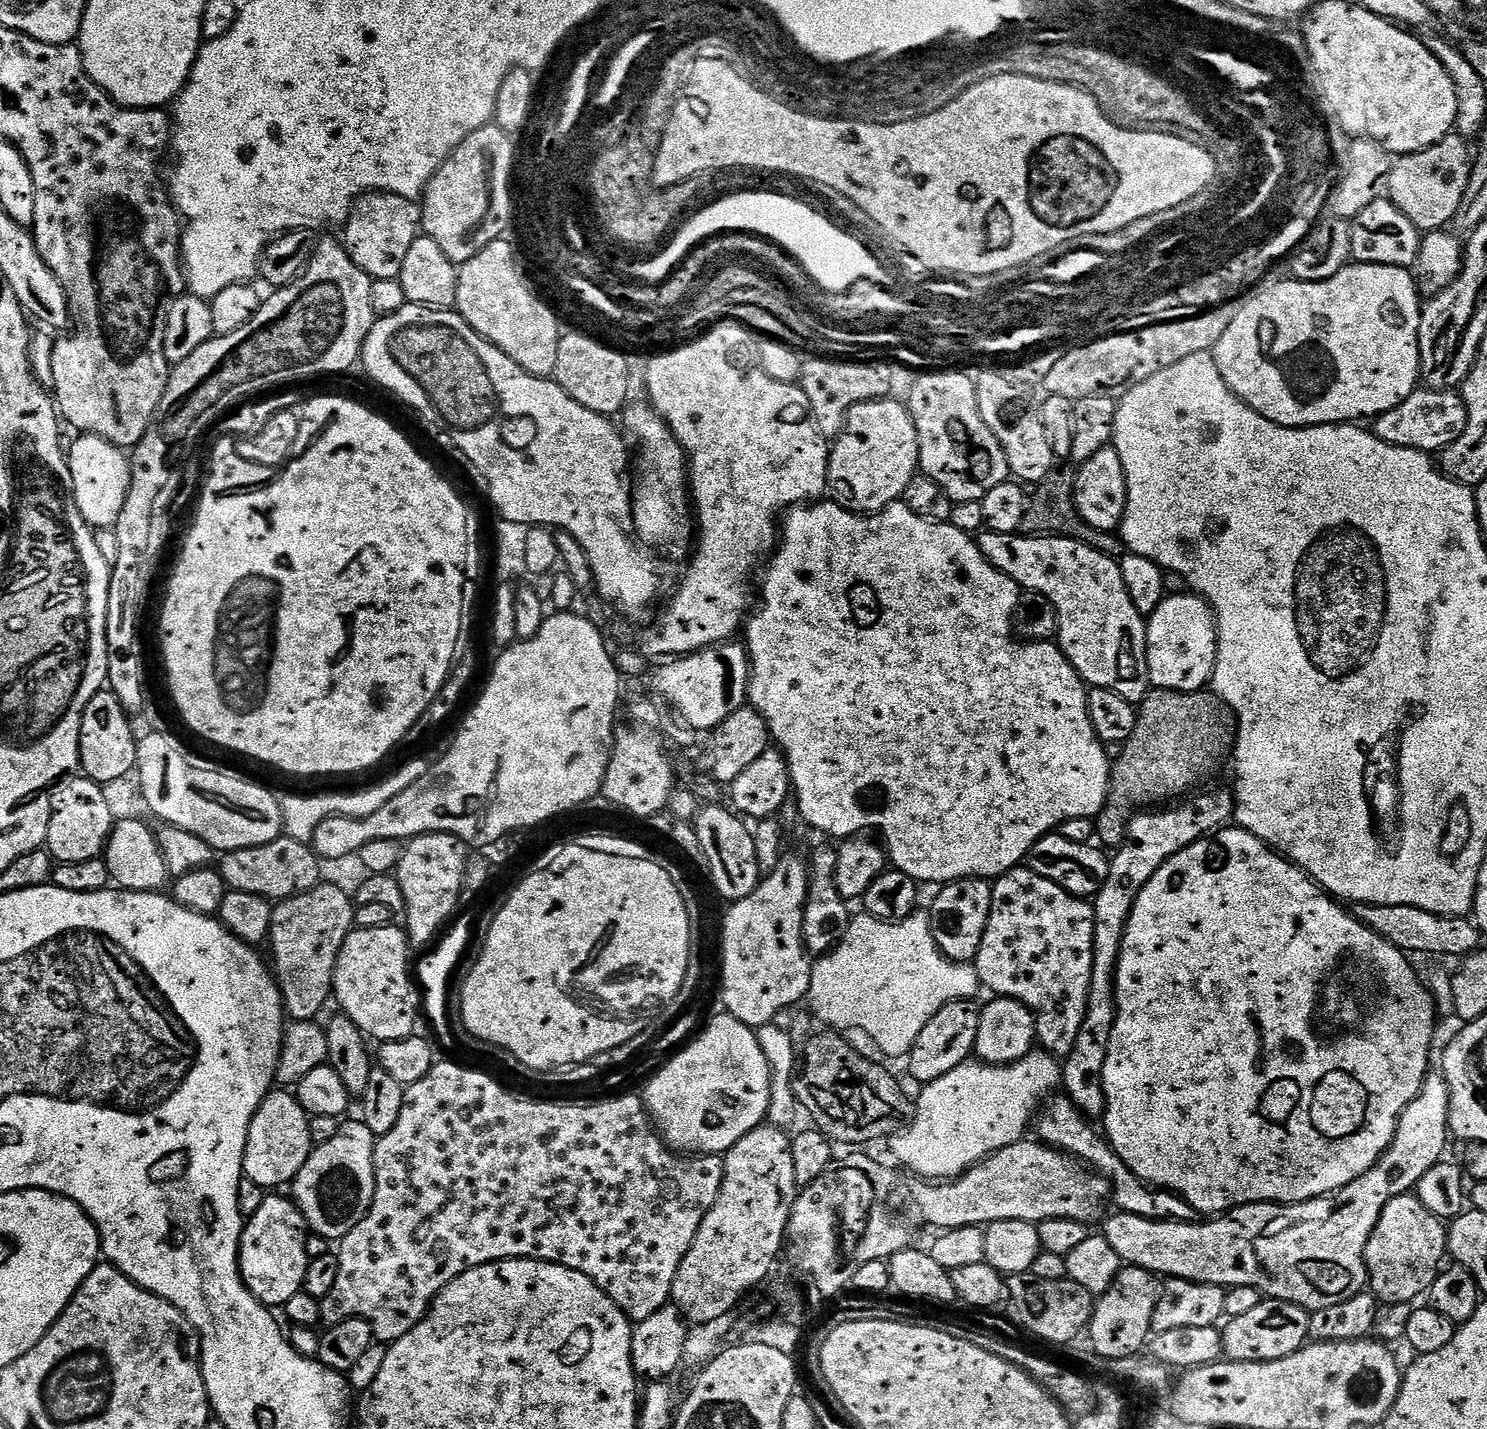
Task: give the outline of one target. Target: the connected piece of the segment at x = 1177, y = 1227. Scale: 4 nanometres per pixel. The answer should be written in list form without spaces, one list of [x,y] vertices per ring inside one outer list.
[[[1437,1082],[1433,1086],[1432,1092],[1419,1094],[1415,1096],[1400,1113],[1395,1131],[1391,1134],[1391,1139],[1387,1142],[1387,1147],[1380,1152],[1379,1156],[1372,1165],[1365,1169],[1363,1173],[1350,1180],[1346,1186],[1342,1186],[1337,1192],[1330,1192],[1327,1196],[1319,1196],[1313,1200],[1306,1202],[1298,1202],[1297,1204],[1241,1204],[1240,1207],[1231,1209],[1223,1214],[1217,1215],[1215,1218],[1208,1218],[1205,1224],[1196,1224],[1197,1222],[1189,1222],[1187,1220],[1148,1220],[1145,1216],[1135,1216],[1129,1212],[1117,1211],[1116,1216],[1112,1216],[1104,1224],[1102,1235],[1106,1242],[1114,1248],[1114,1254],[1118,1254],[1121,1261],[1125,1265],[1133,1268],[1145,1268],[1148,1272],[1155,1274],[1160,1278],[1173,1276],[1179,1280],[1189,1280],[1195,1284],[1215,1284],[1221,1289],[1229,1288],[1253,1288],[1260,1292],[1261,1297],[1271,1298],[1274,1300],[1285,1300],[1291,1304],[1297,1304],[1299,1308],[1305,1310],[1315,1310],[1322,1308],[1326,1304],[1331,1304],[1337,1298],[1343,1297],[1349,1291],[1348,1287],[1352,1284],[1352,1267],[1357,1267],[1358,1261],[1362,1256],[1364,1241],[1370,1231],[1370,1221],[1373,1219],[1374,1213],[1387,1202],[1392,1196],[1405,1195],[1410,1189],[1415,1187],[1415,1184],[1424,1173],[1429,1169],[1437,1167],[1441,1163],[1440,1155],[1444,1152],[1444,1143],[1450,1140],[1448,1131],[1448,1109],[1441,1103],[1442,1097],[1445,1095],[1446,1088],[1443,1083]]]

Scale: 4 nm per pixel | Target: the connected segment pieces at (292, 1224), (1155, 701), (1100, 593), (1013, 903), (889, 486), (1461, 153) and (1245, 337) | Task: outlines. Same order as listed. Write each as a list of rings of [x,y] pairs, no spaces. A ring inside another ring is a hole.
[[[268,1194],[244,1222],[240,1233],[240,1277],[262,1303],[269,1306],[283,1305],[297,1295],[304,1284],[304,1274],[310,1259],[304,1249],[306,1237],[302,1217],[295,1203],[287,1195]]]
[[[1157,688],[1149,691],[1139,701],[1136,708],[1136,724],[1128,739],[1119,745],[1118,751],[1120,753],[1117,754],[1116,760],[1114,756],[1110,764],[1106,799],[1098,816],[1098,832],[1104,836],[1110,835],[1116,827],[1119,829],[1122,822],[1127,821],[1130,814],[1137,810],[1144,810],[1149,806],[1164,806],[1177,798],[1187,797],[1195,789],[1192,788],[1195,784],[1202,783],[1219,766],[1220,759],[1230,752],[1230,716],[1226,705],[1211,690],[1175,692]]]
[[[984,530],[975,537],[974,541],[977,547],[980,548],[981,554],[985,556],[985,558],[988,559],[988,561],[990,561],[990,563],[994,565],[998,571],[1006,573],[1008,577],[1015,582],[1015,584],[1020,585],[1021,589],[1042,594],[1050,602],[1050,606],[1052,606],[1056,611],[1056,631],[1054,633],[1055,643],[1058,645],[1061,654],[1063,654],[1070,662],[1072,669],[1080,675],[1080,678],[1084,681],[1085,685],[1094,688],[1105,688],[1106,690],[1110,690],[1114,694],[1118,694],[1127,700],[1131,700],[1133,702],[1139,701],[1141,697],[1145,695],[1146,688],[1142,683],[1141,673],[1138,671],[1138,648],[1137,645],[1136,648],[1132,645],[1132,631],[1134,631],[1136,627],[1136,631],[1141,627],[1142,614],[1136,609],[1132,600],[1128,598],[1128,592],[1124,588],[1124,583],[1120,577],[1119,563],[1117,563],[1113,557],[1100,553],[1098,550],[1092,549],[1090,545],[1078,542],[1067,534],[1061,534],[1061,536],[1020,535],[1021,534],[1013,534],[1011,532],[990,532]]]
[[[1023,866],[1011,868],[1009,872],[1004,872],[1001,876],[995,877],[995,879],[991,881],[991,884],[992,897],[990,897],[989,900],[987,897],[986,919],[984,927],[978,937],[978,943],[974,949],[974,957],[976,956],[976,964],[974,963],[975,974],[980,979],[981,985],[983,985],[985,989],[989,988],[989,990],[992,991],[989,993],[995,994],[996,996],[1009,996],[1011,1000],[1017,1000],[1023,1008],[1028,1009],[1031,1019],[1034,1021],[1035,1039],[1039,1041],[1039,1043],[1041,1040],[1041,1042],[1045,1044],[1041,1044],[1045,1049],[1053,1050],[1052,1048],[1056,1047],[1059,1049],[1061,1045],[1069,1039],[1073,1029],[1079,1025],[1086,1011],[1087,990],[1090,986],[1090,983],[1088,984],[1088,975],[1092,972],[1091,940],[1094,932],[1092,909],[1081,897],[1070,895],[1066,890],[1062,890],[1062,886],[1058,886],[1038,874],[1034,874],[1030,869]]]
[[[896,398],[887,400],[867,400],[864,404],[855,404],[843,417],[844,429],[836,441],[831,441],[828,454],[828,486],[832,492],[831,499],[841,504],[850,512],[871,514],[885,508],[887,504],[901,499],[904,487],[907,486],[918,468],[916,455],[916,432],[909,418],[908,409]]]
[[[1458,134],[1443,136],[1434,146],[1396,156],[1391,161],[1386,177],[1387,199],[1406,216],[1414,226],[1425,233],[1443,229],[1456,214],[1460,199],[1470,182],[1469,141]]]
[[[1349,262],[1342,270],[1338,270],[1330,278],[1322,282],[1302,282],[1291,278],[1272,280],[1253,287],[1239,301],[1238,307],[1233,311],[1228,325],[1222,330],[1220,337],[1210,349],[1212,362],[1222,382],[1246,406],[1250,406],[1262,418],[1287,428],[1309,428],[1319,424],[1346,424],[1363,421],[1363,416],[1375,418],[1386,410],[1394,410],[1417,387],[1418,371],[1420,368],[1418,353],[1418,324],[1417,317],[1422,311],[1422,300],[1416,297],[1416,284],[1413,273],[1408,268],[1398,266],[1374,266],[1373,264],[1358,264]]]

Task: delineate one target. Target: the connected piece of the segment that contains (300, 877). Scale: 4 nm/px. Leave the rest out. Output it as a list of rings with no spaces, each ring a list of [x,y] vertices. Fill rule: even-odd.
[[[281,834],[276,840],[262,846],[250,846],[242,850],[223,853],[218,860],[218,871],[231,891],[265,896],[269,902],[287,900],[297,892],[305,891],[319,883],[321,861],[307,843],[295,840],[289,834]]]

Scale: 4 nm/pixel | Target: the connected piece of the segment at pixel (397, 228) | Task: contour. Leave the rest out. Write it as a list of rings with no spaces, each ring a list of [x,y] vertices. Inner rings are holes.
[[[375,191],[356,196],[347,212],[348,221],[344,224],[342,243],[354,266],[361,268],[372,280],[396,280],[398,272],[394,265],[398,257],[421,231],[421,209],[398,194]]]

